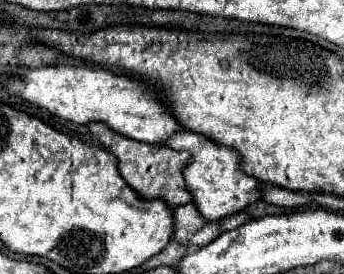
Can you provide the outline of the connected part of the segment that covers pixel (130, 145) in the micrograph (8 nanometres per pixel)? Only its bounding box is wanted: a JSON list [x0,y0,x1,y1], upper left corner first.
[89,122,193,208]

